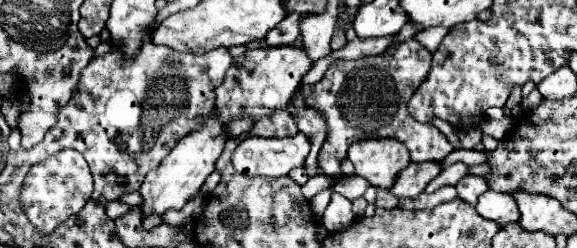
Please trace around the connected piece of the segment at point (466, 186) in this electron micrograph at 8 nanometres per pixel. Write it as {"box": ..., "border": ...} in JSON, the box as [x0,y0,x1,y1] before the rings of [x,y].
{"box":[456,176,488,206],"border":[[[464,176],[462,180],[458,180],[456,190],[458,190],[458,198],[462,198],[464,202],[474,206],[478,196],[488,190],[488,184],[482,176]]]}

